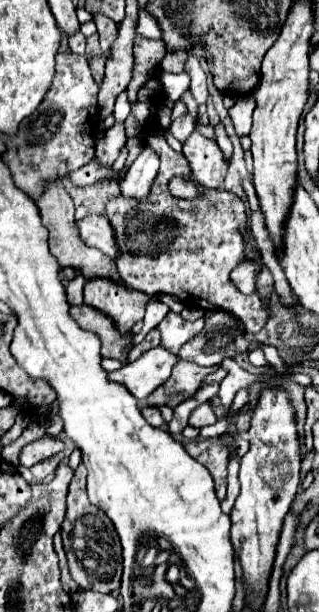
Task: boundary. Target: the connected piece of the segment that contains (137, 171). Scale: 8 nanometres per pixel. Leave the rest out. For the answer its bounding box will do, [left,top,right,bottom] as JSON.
[121,146,159,200]

